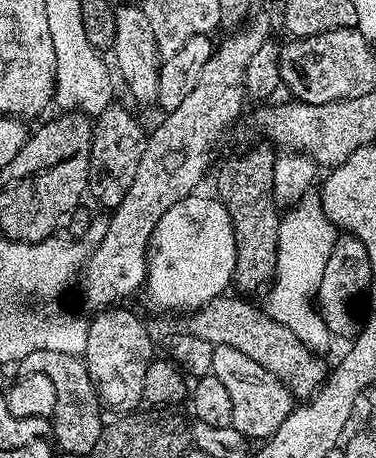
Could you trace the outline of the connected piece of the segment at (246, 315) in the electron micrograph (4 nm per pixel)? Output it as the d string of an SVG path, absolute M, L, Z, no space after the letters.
M220 296L190 311L186 315L186 333L201 336L201 340L209 340L209 344L214 347L237 348L237 352L249 356L249 360L257 360L265 372L273 372L273 376L277 376L281 385L287 387L296 399L311 399L326 382L329 366L315 355L318 353L312 347L306 346L292 330L285 328L285 324L268 316L266 309L255 310L251 303L254 301L243 296L227 297Z

